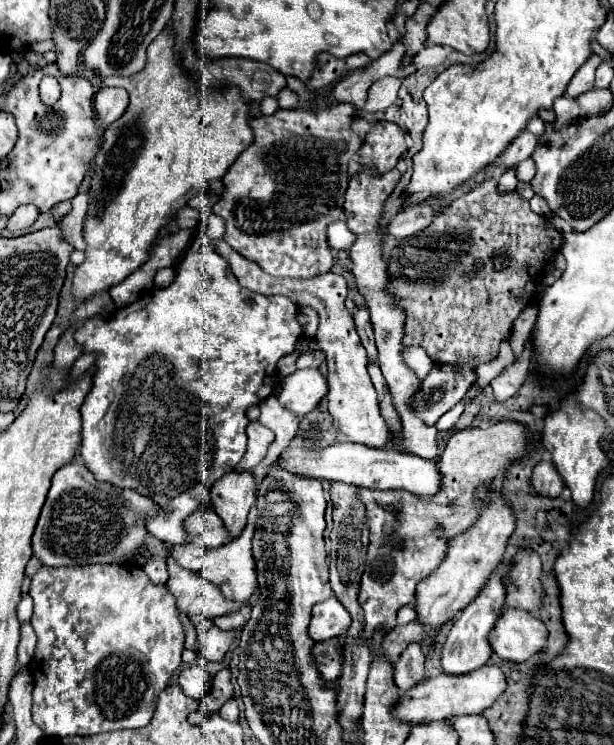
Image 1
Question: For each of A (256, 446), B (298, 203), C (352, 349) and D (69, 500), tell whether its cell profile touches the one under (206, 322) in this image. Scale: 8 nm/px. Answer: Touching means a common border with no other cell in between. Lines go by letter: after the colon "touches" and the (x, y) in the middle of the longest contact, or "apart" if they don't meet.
A: touches (246, 443)
B: touches (223, 221)
C: touches (247, 287)
D: touches (128, 488)

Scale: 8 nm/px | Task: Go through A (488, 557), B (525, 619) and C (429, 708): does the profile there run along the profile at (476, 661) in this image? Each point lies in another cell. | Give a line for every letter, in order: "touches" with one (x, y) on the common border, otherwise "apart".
A: touches (481, 588)
B: touches (491, 632)
C: touches (468, 671)

